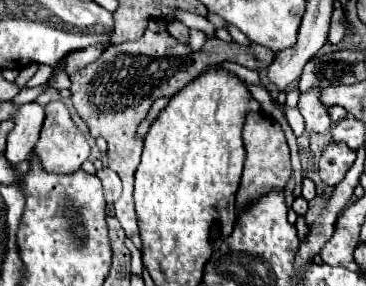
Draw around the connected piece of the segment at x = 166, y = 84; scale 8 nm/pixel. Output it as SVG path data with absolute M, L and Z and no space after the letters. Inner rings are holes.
M147 30L135 42L123 42L123 44L105 48L103 54L95 62L87 64L83 70L77 70L75 74L69 76L71 78L71 102L73 102L75 112L83 118L93 138L103 136L107 140L109 168L115 170L123 182L123 194L115 202L115 216L121 222L127 238L137 248L141 248L141 238L139 238L137 216L135 216L135 206L133 206L133 176L139 166L139 156L143 150L143 138L137 134L137 128L147 116L153 100L175 94L179 88L187 86L187 82L195 80L197 74L209 64L231 60L251 70L257 70L261 66L269 66L273 58L275 54L259 44L249 44L245 48L235 42L227 44L219 38L207 40L201 52L191 52L189 46L183 46L177 40L173 40L167 34L167 30L163 32Z

